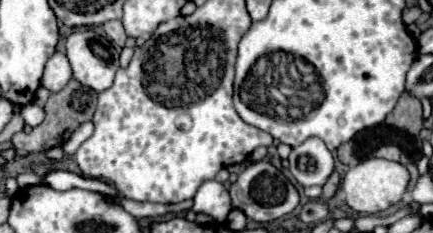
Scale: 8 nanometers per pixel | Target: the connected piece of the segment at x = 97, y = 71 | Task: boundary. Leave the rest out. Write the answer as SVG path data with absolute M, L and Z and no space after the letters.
M75 31L67 37L67 59L73 69L73 77L85 87L105 91L111 87L115 71L119 69L119 57L111 49L107 59L95 53L97 35L93 31Z

